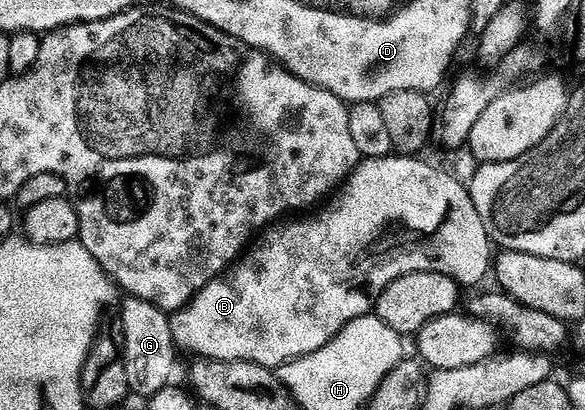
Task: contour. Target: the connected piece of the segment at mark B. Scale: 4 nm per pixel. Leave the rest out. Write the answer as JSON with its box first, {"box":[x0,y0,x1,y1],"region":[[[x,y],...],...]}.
{"box":[170,155,492,370],"region":[[[391,155],[389,157],[372,157],[363,160],[358,168],[353,170],[350,176],[346,178],[341,188],[333,194],[332,200],[329,202],[331,205],[327,209],[319,208],[314,211],[319,211],[319,213],[311,212],[309,215],[299,216],[302,217],[299,221],[283,220],[281,223],[269,226],[257,238],[253,248],[237,264],[227,269],[221,277],[218,277],[212,283],[208,283],[208,287],[201,289],[190,300],[189,305],[185,305],[173,314],[170,326],[172,327],[174,342],[178,344],[179,350],[191,349],[195,353],[193,356],[198,359],[247,361],[248,363],[263,365],[266,369],[277,370],[283,365],[290,364],[297,357],[303,357],[312,351],[320,351],[320,347],[328,344],[348,323],[367,316],[375,308],[378,298],[382,296],[388,286],[396,283],[396,279],[400,279],[404,275],[447,273],[464,287],[466,285],[476,285],[484,280],[486,276],[490,277],[492,273],[492,255],[490,257],[490,233],[486,230],[487,218],[476,207],[467,182],[465,180],[463,182],[457,181],[452,174],[445,173],[442,169],[433,169],[432,166],[425,165],[424,162],[418,160],[422,159],[414,155]]]}

